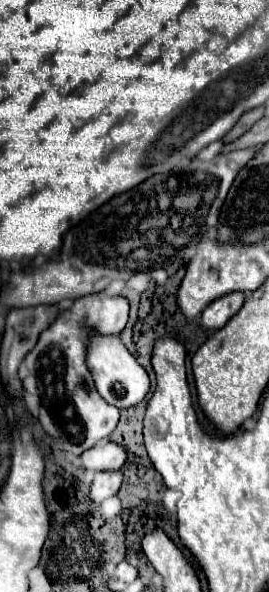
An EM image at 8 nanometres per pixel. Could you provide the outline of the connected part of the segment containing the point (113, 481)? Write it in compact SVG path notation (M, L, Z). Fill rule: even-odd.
M100 473L96 481L90 485L90 501L100 505L104 499L114 495L120 487L120 473Z

